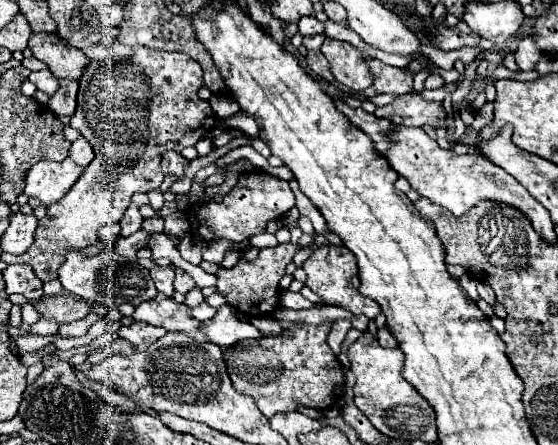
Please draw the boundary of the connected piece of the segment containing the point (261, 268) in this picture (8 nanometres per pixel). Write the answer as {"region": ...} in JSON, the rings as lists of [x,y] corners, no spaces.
{"region":[[[303,234],[297,244],[279,244],[275,248],[261,248],[255,260],[241,260],[233,268],[219,268],[217,272],[217,292],[225,296],[227,304],[237,312],[253,318],[253,316],[271,316],[279,304],[279,280],[285,274],[285,266],[293,260],[295,252],[307,244],[311,244],[311,236]]]}

